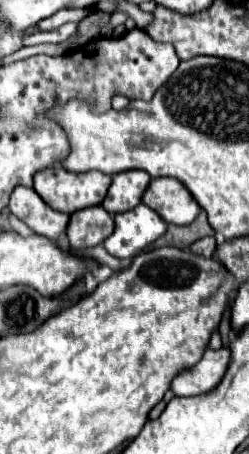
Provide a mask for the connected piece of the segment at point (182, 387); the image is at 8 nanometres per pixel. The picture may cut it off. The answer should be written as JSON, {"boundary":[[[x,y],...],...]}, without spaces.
{"boundary":[[[206,350],[202,360],[192,366],[190,370],[184,370],[172,380],[172,392],[176,396],[200,396],[218,386],[222,376],[226,374],[230,364],[230,350]]]}

